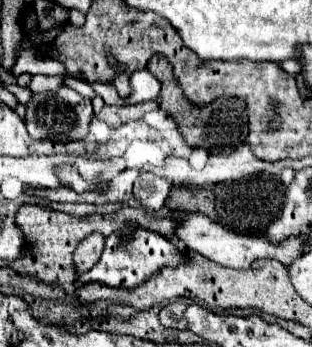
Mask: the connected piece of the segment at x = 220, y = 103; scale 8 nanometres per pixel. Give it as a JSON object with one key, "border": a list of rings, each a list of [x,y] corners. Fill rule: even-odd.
{"border":[[[153,55],[149,59],[147,69],[163,83],[161,93],[159,93],[159,105],[161,109],[165,109],[179,125],[179,131],[183,133],[185,141],[191,147],[203,147],[209,153],[231,153],[239,143],[245,141],[247,137],[247,111],[245,111],[245,103],[237,97],[221,97],[215,99],[209,105],[193,105],[191,101],[187,101],[185,93],[179,87],[179,81],[171,69],[171,63],[163,57],[163,55]]]}

